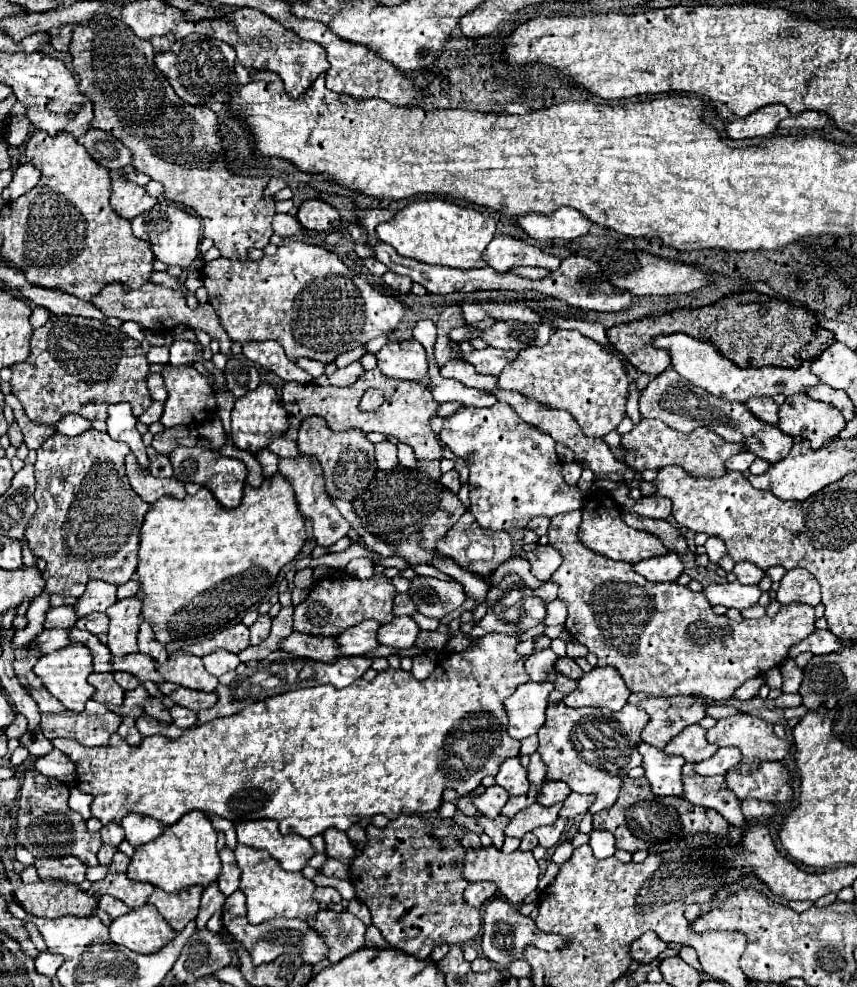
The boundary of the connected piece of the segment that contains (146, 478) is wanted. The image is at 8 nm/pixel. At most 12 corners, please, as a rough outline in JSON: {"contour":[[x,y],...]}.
{"contour":[[125,457],[131,487],[149,505],[163,495],[183,499],[181,481],[157,479]]}

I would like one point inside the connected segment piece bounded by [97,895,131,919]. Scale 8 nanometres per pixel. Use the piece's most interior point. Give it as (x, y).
(114, 908)

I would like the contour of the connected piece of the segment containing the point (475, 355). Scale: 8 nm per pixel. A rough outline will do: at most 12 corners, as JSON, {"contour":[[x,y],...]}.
{"contour":[[487,347],[465,359],[477,373],[499,375],[517,351]]}

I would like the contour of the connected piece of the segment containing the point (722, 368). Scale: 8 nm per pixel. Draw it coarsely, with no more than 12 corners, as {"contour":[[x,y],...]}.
{"contour":[[685,333],[657,349],[691,385],[725,401],[805,393],[819,379],[797,369],[747,367]]}

